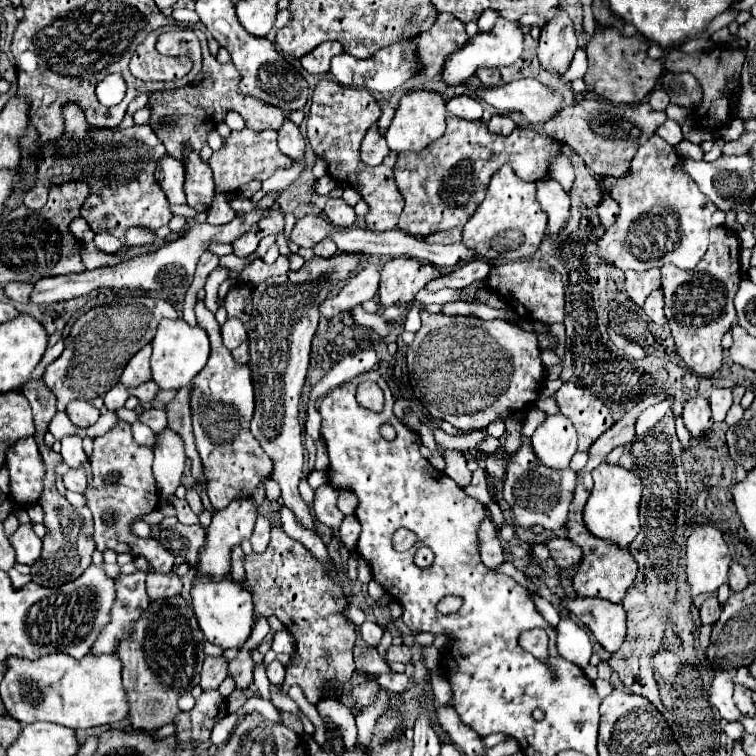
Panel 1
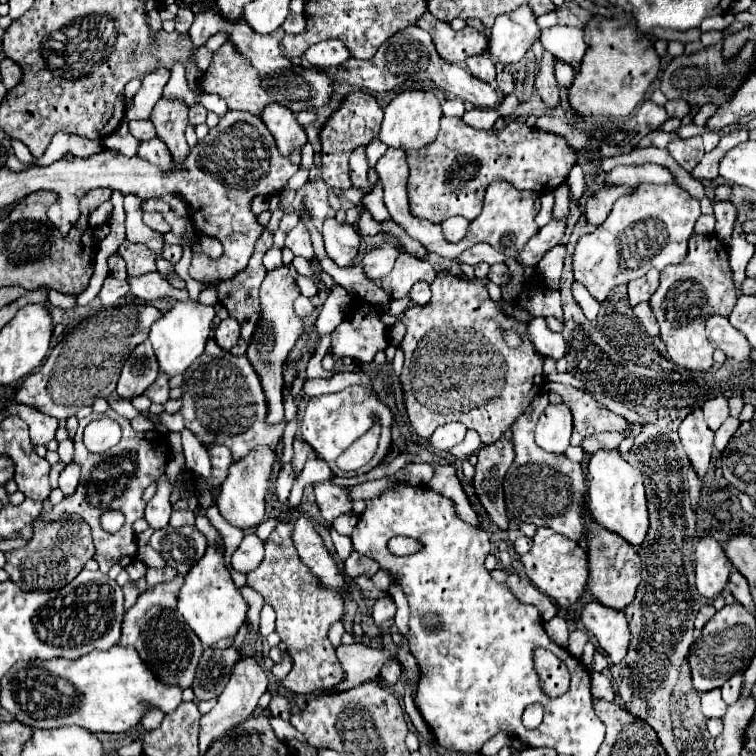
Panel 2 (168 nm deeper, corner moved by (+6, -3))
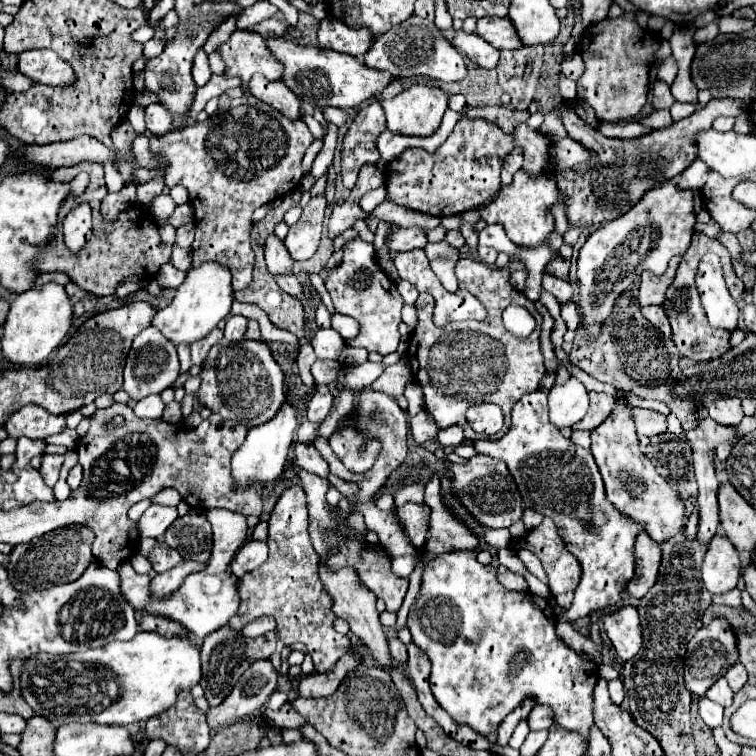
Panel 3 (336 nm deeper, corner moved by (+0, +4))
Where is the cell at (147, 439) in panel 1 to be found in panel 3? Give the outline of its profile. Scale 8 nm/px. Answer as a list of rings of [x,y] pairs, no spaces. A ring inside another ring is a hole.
[[[149,395],[149,397],[141,399],[141,401],[133,407],[135,415],[141,417],[141,419],[145,419],[145,417],[149,417],[149,419],[159,419],[161,413],[163,413],[163,409],[165,409],[165,405],[161,403],[159,395]]]

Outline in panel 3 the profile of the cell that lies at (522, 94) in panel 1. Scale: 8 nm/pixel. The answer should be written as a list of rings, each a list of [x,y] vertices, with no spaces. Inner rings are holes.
[[[411,15],[401,25],[395,25],[387,33],[379,35],[369,53],[363,57],[363,63],[377,71],[387,71],[395,79],[411,77],[411,75],[425,75],[439,81],[463,81],[467,77],[467,65],[463,55],[441,35],[435,23]]]

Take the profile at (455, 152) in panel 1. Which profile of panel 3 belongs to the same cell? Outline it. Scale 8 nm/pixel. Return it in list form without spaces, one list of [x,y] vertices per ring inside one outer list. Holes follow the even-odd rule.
[[[461,119],[435,153],[413,147],[387,165],[387,199],[413,211],[437,217],[479,209],[501,189],[501,167],[515,147],[523,149],[523,171],[537,177],[551,169],[551,139],[541,131],[531,129],[527,123],[521,123],[511,133],[505,133],[499,125],[485,119]]]

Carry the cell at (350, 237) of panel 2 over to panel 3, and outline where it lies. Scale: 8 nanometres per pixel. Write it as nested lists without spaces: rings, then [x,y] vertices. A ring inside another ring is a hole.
[[[359,237],[343,243],[343,259],[339,269],[333,269],[325,281],[325,287],[333,299],[335,311],[353,317],[359,323],[359,335],[345,341],[345,347],[365,347],[367,351],[377,351],[387,355],[397,351],[399,343],[399,323],[403,299],[393,289],[389,277],[379,269],[375,261],[375,249],[371,243],[361,241]]]

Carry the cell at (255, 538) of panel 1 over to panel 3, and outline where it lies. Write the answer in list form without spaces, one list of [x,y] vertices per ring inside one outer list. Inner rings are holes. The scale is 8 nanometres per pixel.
[[[249,539],[237,551],[237,555],[231,563],[231,571],[235,577],[243,577],[245,573],[257,569],[263,561],[267,561],[267,543],[257,541],[257,539]]]

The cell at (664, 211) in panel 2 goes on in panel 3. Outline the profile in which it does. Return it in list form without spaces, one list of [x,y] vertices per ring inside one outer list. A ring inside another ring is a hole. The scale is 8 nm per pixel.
[[[663,181],[663,185],[649,189],[625,215],[601,225],[587,237],[579,249],[577,277],[579,307],[589,335],[599,333],[599,325],[609,317],[615,299],[627,291],[641,273],[651,271],[661,275],[675,255],[683,255],[689,249],[693,227],[693,193],[679,189],[673,181]]]

